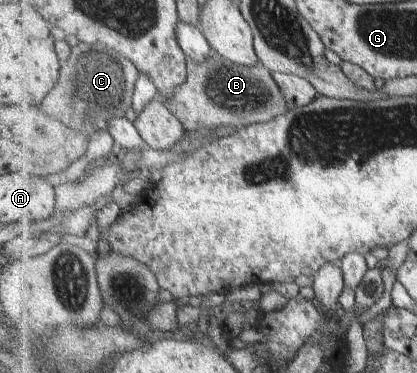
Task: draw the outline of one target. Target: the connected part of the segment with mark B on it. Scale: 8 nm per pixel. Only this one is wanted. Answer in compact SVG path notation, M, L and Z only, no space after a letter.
M213 50L207 61L199 63L187 57L187 64L187 81L177 85L173 97L162 97L160 90L158 96L181 119L186 131L213 130L228 125L235 129L245 128L275 120L275 117L293 109L273 78L273 73L261 62L257 65L238 65Z

